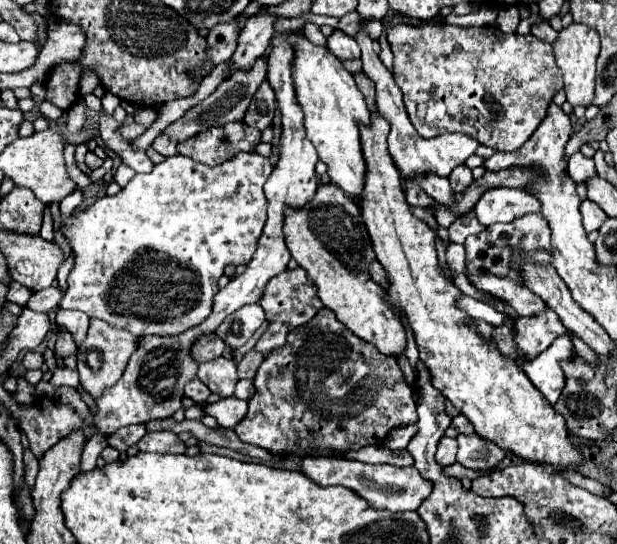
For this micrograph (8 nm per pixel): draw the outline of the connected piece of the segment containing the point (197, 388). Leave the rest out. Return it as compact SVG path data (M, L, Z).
M192 379L184 387L184 397L190 397L194 403L204 403L208 395L210 395L210 391L206 391L206 387L200 379Z

